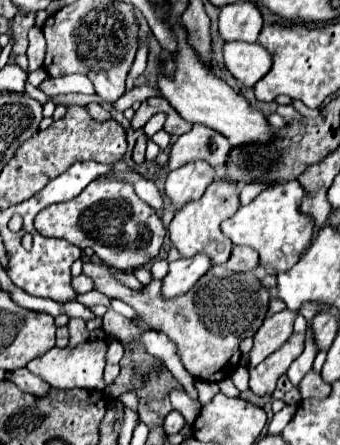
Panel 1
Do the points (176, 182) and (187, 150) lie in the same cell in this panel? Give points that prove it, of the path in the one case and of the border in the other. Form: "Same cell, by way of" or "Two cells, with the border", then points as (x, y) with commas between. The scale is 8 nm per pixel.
Two cells, with the border (168, 173), (197, 160), (204, 160), (214, 168)

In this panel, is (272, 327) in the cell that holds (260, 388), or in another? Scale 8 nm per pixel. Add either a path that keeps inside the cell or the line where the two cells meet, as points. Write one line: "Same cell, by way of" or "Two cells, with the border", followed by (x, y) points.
Two cells, with the border (249, 369), (256, 368), (263, 360), (268, 359), (273, 352), (276, 352), (287, 342), (294, 331)

